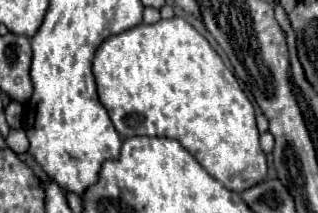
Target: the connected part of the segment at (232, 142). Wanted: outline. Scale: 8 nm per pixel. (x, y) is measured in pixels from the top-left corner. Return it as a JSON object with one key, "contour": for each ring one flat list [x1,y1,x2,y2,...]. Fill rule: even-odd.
{"contour":[[184,18,160,20,156,24,140,24,122,34,110,36,96,50,92,72,100,102,108,110,122,138,134,136,166,136,178,140,224,188,242,194,260,184,268,174,268,160,258,142,254,108,242,92,234,74,224,66,222,58,210,42]]}

